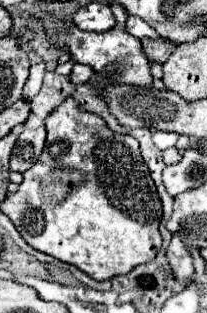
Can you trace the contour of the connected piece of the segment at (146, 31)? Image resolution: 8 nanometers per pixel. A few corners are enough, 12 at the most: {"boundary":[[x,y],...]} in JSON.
{"boundary":[[137,16],[128,18],[126,31],[140,40],[146,37],[170,43]]}

